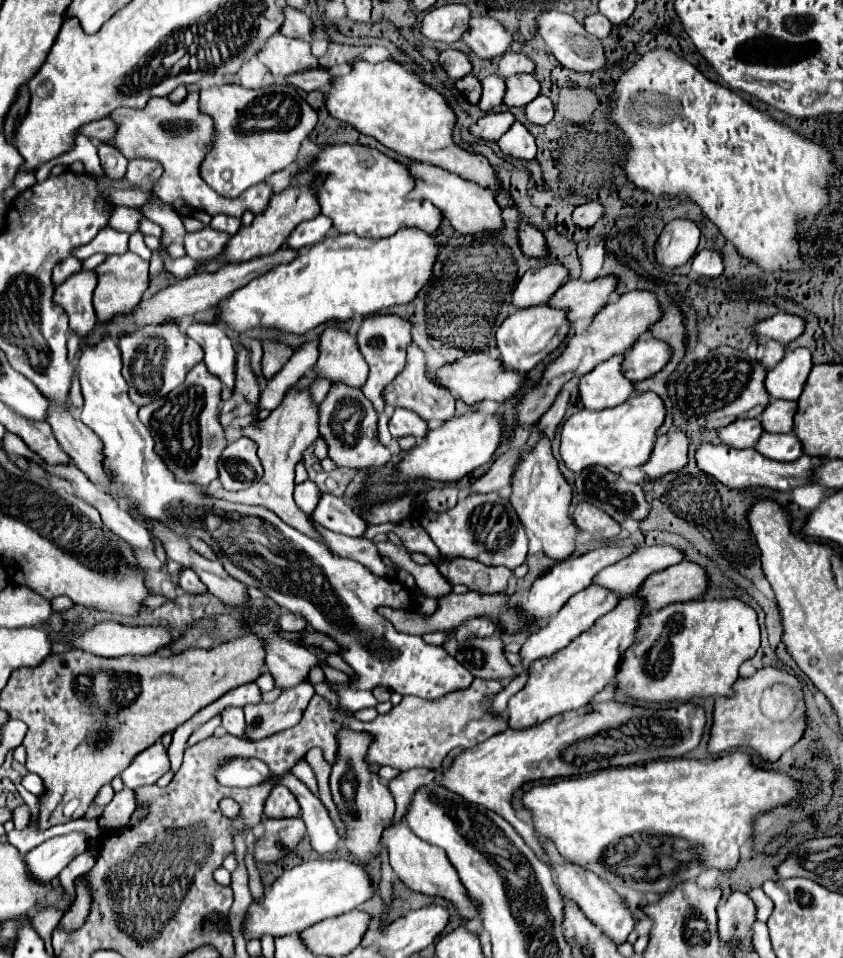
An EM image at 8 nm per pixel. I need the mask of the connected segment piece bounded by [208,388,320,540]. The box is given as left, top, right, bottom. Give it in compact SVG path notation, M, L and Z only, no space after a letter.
M290 388L288 394L284 396L282 404L276 410L272 410L268 414L268 418L260 420L256 426L242 428L242 434L252 438L258 444L258 456L260 456L262 466L264 466L264 478L256 486L252 486L248 490L240 490L236 494L226 492L226 490L208 492L208 494L216 496L216 498L230 500L230 502L264 506L264 508L272 510L274 514L278 514L292 528L296 528L296 530L320 540L320 536L314 530L310 518L294 504L294 498L292 498L294 466L302 458L302 452L318 438L318 414L316 414L316 410L318 410L318 406L312 402L310 390L294 390L294 388Z

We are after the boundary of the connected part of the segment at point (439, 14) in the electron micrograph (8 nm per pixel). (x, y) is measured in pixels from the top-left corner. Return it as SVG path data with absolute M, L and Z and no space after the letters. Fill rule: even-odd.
M446 4L426 12L420 32L424 38L440 44L454 44L468 30L470 10L464 4Z

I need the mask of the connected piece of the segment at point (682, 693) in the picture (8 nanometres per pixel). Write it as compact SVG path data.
M728 598L728 600L690 600L690 602L682 602L682 604L674 604L674 606L664 606L664 610L656 610L640 622L634 644L624 652L618 674L614 678L614 686L616 686L618 692L622 692L624 696L628 696L636 702L654 702L654 704L690 702L694 698L708 698L708 696L728 696L728 694L732 694L732 684L738 680L740 664L754 658L758 648L760 648L760 628L758 628L758 622L756 622L756 612L740 600L734 600L734 598Z

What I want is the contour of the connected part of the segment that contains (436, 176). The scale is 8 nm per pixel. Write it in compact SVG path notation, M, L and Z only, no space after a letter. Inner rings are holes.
M410 162L408 170L410 170L412 178L416 180L410 198L428 200L434 206L438 206L442 216L446 220L450 220L450 224L456 232L460 232L460 234L478 234L478 232L484 232L484 230L490 230L490 232L500 230L502 210L496 204L496 198L488 188L476 186L474 182L460 178L458 174L452 174L444 168L438 168L438 166L426 164L426 162Z

